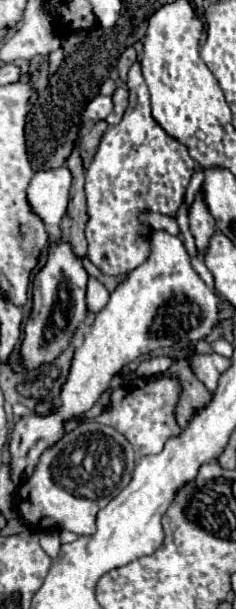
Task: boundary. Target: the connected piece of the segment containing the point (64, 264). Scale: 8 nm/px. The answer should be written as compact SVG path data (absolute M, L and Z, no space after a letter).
M68 241L52 243L48 249L46 265L36 273L32 281L32 311L24 327L24 339L20 343L24 369L32 371L40 365L54 363L60 353L70 345L74 331L86 317L86 283L88 273L80 257L72 251L72 245Z

